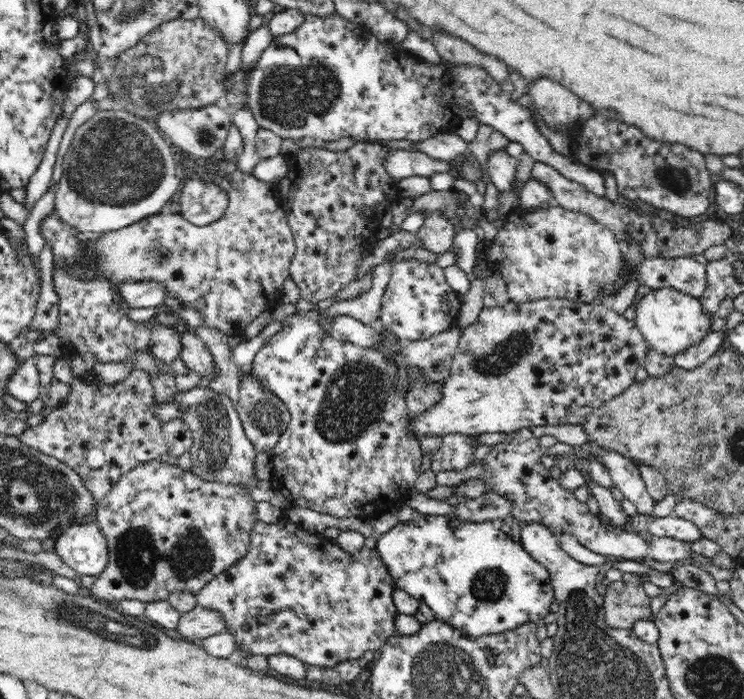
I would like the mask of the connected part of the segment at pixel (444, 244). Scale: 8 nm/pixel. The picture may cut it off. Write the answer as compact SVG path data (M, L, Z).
M438 210L429 213L423 226L416 232L415 245L434 254L444 254L452 248L456 221L446 219L443 212Z

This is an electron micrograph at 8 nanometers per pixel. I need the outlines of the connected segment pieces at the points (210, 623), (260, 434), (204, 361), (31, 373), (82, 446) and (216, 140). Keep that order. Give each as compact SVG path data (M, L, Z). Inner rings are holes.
M198 604L190 612L181 614L175 629L182 639L190 642L227 632L226 622L220 612Z
M251 367L247 370L249 373L241 380L239 386L239 398L235 409L239 414L244 433L246 437L255 446L257 452L268 452L274 448L274 445L280 440L280 436L288 427L291 416L287 406L277 396L271 394L267 388L263 388L261 382L251 373Z
M192 331L180 332L182 350L180 358L192 372L196 372L200 377L212 376L214 374L214 359L206 343Z
M29 357L20 363L7 382L7 393L26 404L30 404L40 396L39 370L34 361Z
M58 356L53 375L68 383L72 392L64 404L47 412L41 424L28 427L18 438L26 446L73 468L97 503L123 474L139 464L169 454L161 422L152 413L154 388L148 372L134 369L124 381L105 384L91 375L76 376L71 361Z
M208 105L199 109L162 111L155 116L153 121L156 128L178 153L186 153L194 158L205 158L210 162L219 156L220 148L226 142L232 122L231 112L224 112L216 105Z

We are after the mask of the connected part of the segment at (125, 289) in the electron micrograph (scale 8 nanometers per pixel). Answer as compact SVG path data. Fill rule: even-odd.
M154 281L125 282L119 290L128 308L159 307L168 298L164 286Z

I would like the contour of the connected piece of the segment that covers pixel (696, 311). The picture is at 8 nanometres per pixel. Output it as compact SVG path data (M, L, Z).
M669 287L647 293L636 305L634 318L650 348L666 356L674 357L688 350L711 332L712 316L704 311L700 300Z

